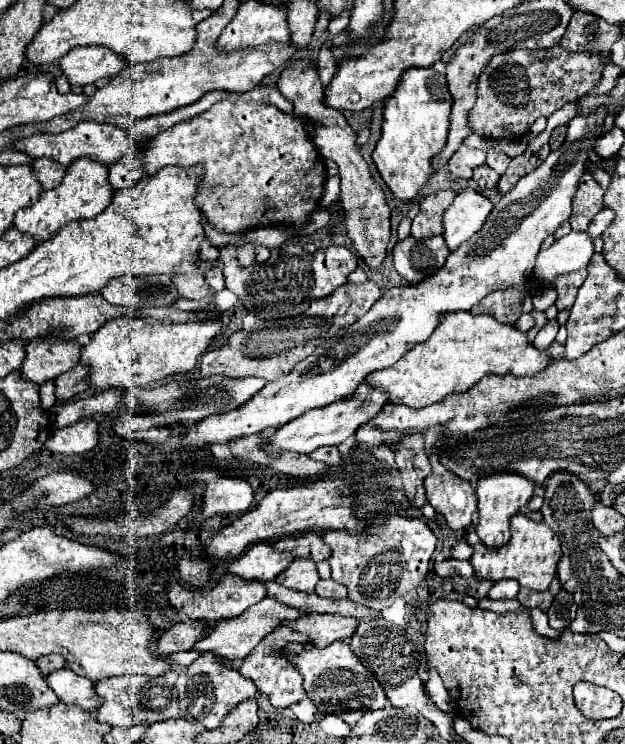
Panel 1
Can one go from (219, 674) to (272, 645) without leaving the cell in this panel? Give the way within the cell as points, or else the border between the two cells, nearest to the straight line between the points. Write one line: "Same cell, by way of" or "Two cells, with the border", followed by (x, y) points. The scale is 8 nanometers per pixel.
Two cells, with the border (238, 671), (244, 677), (251, 679), (254, 682), (254, 685), (256, 685), (258, 691), (256, 697), (254, 698)

